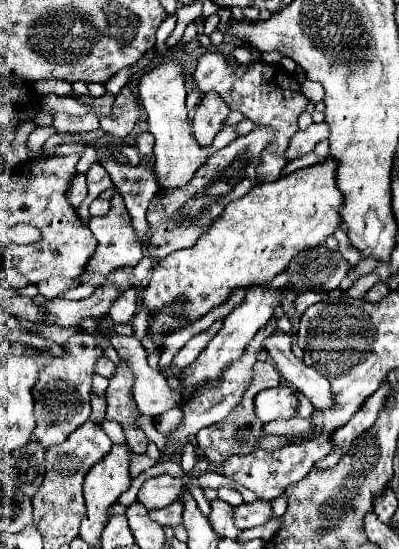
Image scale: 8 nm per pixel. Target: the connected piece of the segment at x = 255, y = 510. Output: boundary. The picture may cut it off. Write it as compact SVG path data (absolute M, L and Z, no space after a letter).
M255 501L255 503L243 503L239 507L235 507L235 527L239 531L249 529L249 527L257 527L267 523L271 517L271 503L265 501Z

